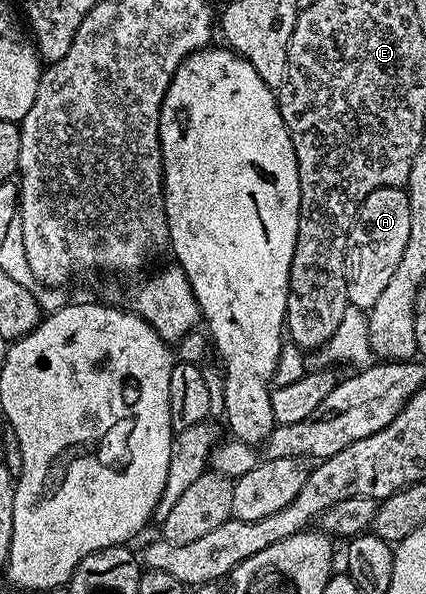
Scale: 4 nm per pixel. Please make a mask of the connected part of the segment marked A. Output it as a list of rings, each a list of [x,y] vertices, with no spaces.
[[[380,187],[365,199],[358,208],[356,219],[349,228],[348,238],[345,244],[345,292],[349,305],[363,310],[374,307],[376,300],[383,294],[398,270],[403,258],[404,249],[408,244],[410,234],[410,208],[409,198],[403,187]]]

